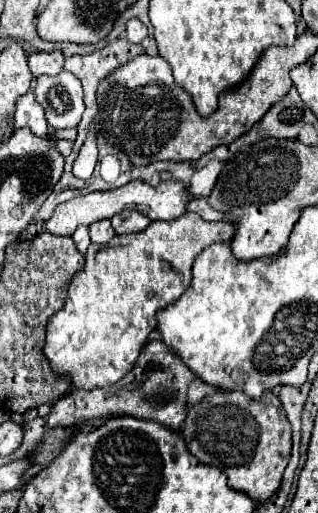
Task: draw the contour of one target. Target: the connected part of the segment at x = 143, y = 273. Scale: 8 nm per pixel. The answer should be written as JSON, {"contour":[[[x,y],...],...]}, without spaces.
{"contour":[[[184,213],[184,215],[180,215],[180,217],[172,219],[172,221],[156,221],[156,223],[150,223],[148,229],[142,231],[142,233],[138,233],[138,235],[116,235],[116,239],[112,239],[106,249],[100,249],[98,245],[92,243],[92,245],[88,247],[88,251],[86,251],[86,265],[84,265],[84,269],[82,269],[80,273],[76,273],[76,275],[72,277],[72,281],[70,281],[68,297],[66,297],[62,309],[56,311],[56,313],[50,317],[48,325],[46,325],[46,339],[44,339],[44,349],[42,349],[42,351],[44,351],[44,355],[46,355],[46,359],[48,359],[50,367],[52,367],[52,371],[54,371],[56,375],[70,377],[70,383],[72,383],[74,389],[86,389],[86,391],[88,391],[88,389],[96,389],[96,387],[114,385],[116,381],[120,381],[120,379],[134,367],[134,363],[136,363],[136,359],[138,359],[142,347],[146,345],[150,333],[156,329],[156,313],[158,313],[160,309],[164,309],[166,305],[170,305],[172,301],[176,301],[176,299],[188,289],[188,285],[190,285],[190,281],[192,281],[192,263],[194,263],[196,255],[198,255],[202,249],[206,249],[208,245],[212,245],[212,243],[224,243],[224,241],[228,243],[228,241],[234,237],[234,231],[236,231],[236,227],[232,225],[232,221],[204,221],[198,213]]]}

